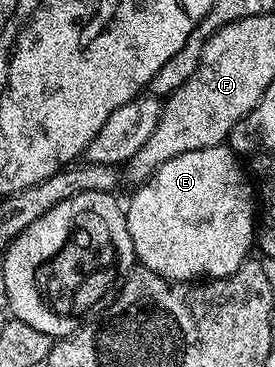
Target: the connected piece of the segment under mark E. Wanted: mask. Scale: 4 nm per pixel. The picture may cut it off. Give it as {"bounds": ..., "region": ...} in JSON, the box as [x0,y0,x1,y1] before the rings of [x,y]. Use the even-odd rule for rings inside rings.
{"bounds":[125,144,255,282],"region":[[[225,144],[191,150],[163,162],[163,166],[159,166],[148,181],[138,187],[141,189],[130,198],[129,204],[127,200],[125,208],[133,255],[140,267],[178,282],[235,274],[250,255],[249,247],[252,249],[255,244],[255,192],[251,184],[249,189],[248,183],[242,161]]]}

